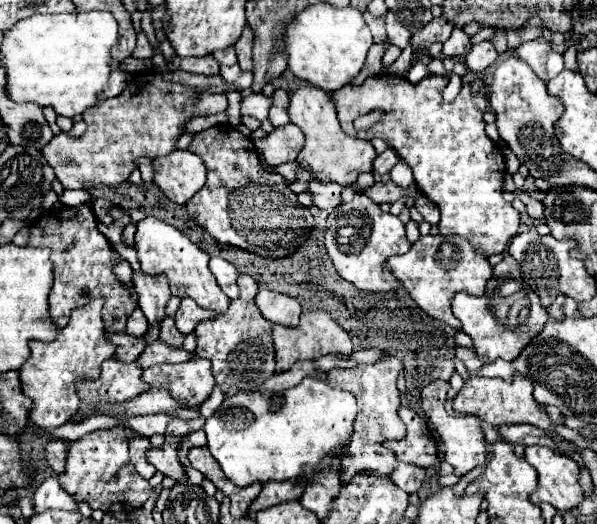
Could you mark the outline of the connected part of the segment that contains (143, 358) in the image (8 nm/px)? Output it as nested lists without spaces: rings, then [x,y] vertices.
[[[156,339],[154,343],[150,343],[144,353],[138,357],[138,365],[142,369],[146,367],[152,367],[152,365],[158,365],[158,363],[182,363],[182,361],[188,361],[192,359],[194,355],[188,353],[184,347],[180,349],[174,349],[174,347],[168,347],[168,343]]]

